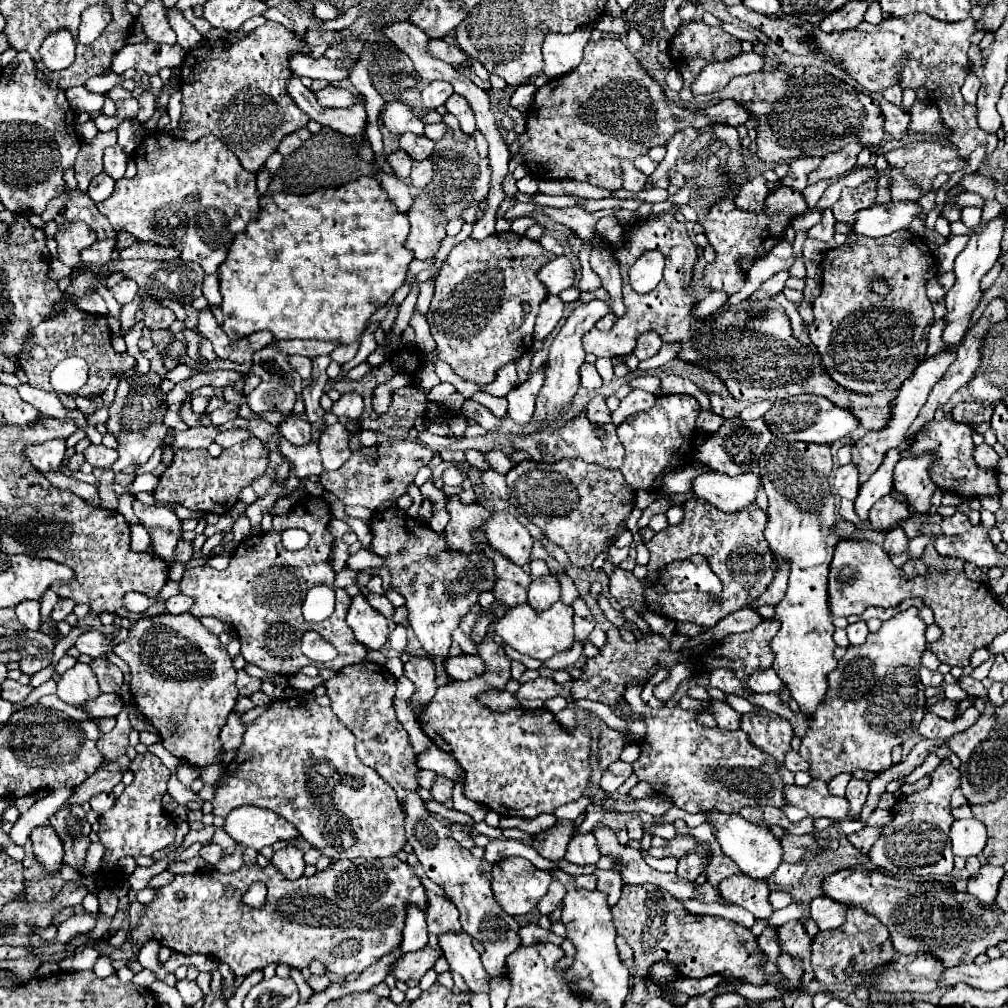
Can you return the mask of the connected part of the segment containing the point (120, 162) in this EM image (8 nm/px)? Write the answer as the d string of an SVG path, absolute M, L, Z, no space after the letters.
M116 144L116 146L110 146L104 150L104 172L114 178L114 180L120 180L124 178L124 172L126 172L126 154L122 152L122 148Z

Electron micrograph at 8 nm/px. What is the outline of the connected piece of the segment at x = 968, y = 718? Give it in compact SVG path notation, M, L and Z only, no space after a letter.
M970 706L970 710L966 710L962 716L958 716L956 720L944 720L944 718L936 718L932 714L924 714L924 720L920 722L920 734L924 738L950 738L950 736L956 736L964 730L968 730L976 720L978 720L980 712L976 706Z

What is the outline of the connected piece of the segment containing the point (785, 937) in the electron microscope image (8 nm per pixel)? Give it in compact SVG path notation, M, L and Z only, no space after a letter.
M786 922L784 926L777 928L777 934L781 942L781 948L788 950L788 954L798 954L804 962L804 984L812 982L812 966L808 966L808 954L810 954L810 936L806 934L802 922Z

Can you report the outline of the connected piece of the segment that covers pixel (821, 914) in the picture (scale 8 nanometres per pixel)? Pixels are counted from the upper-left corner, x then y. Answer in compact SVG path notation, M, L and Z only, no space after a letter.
M818 896L810 902L810 918L818 924L820 930L834 930L844 924L846 908L848 906L840 906L840 902L828 896Z

